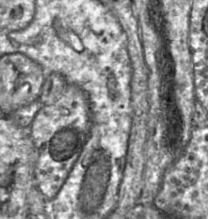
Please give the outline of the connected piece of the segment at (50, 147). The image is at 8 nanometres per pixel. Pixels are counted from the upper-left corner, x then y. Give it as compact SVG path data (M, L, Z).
M66 83L63 91L53 104L43 105L36 113L28 129L38 153L34 173L35 187L40 191L45 199L51 200L53 197L55 197L66 181L89 137L90 128L90 106L87 96L81 88L70 83Z

